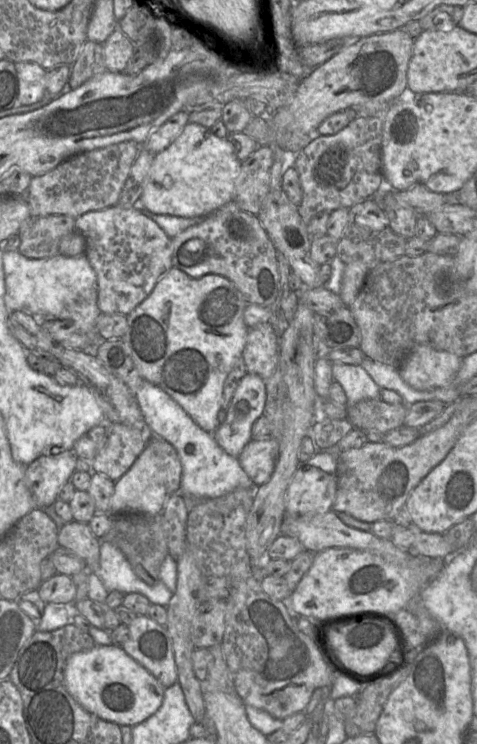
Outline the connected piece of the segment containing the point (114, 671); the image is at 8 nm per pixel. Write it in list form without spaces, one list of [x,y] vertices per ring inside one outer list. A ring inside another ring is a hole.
[[[96,645],[90,650],[86,651],[80,651],[72,654],[65,665],[64,669],[64,682],[65,687],[68,690],[68,692],[77,700],[77,702],[88,712],[96,715],[99,718],[102,718],[107,721],[114,722],[120,726],[129,725],[134,726],[137,725],[143,721],[145,721],[147,718],[149,718],[151,715],[153,715],[161,706],[163,702],[163,697],[166,688],[139,662],[137,662],[135,659],[133,659],[129,654],[126,653],[126,651],[119,646],[116,645]]]

